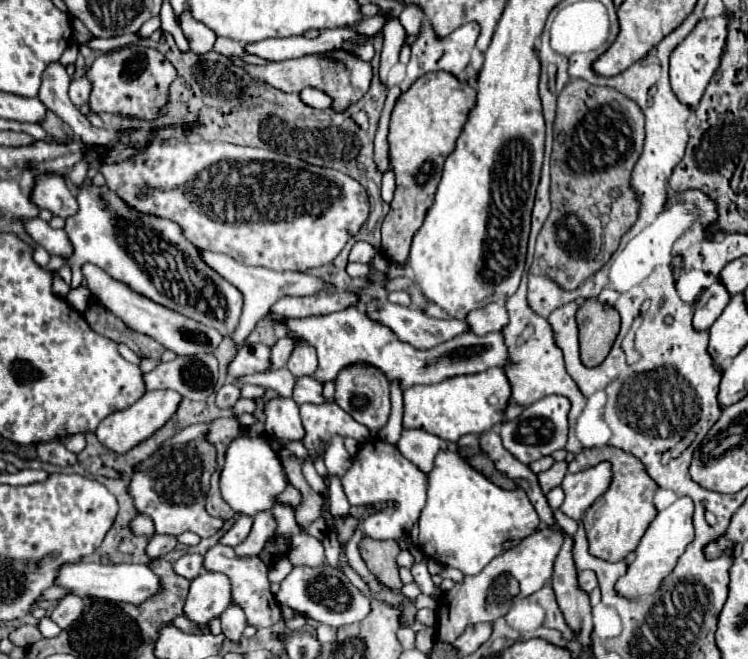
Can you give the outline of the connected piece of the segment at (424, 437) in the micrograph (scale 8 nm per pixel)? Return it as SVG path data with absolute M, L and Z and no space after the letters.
M404 430L396 446L402 456L414 462L424 474L430 474L430 470L434 468L436 454L448 450L448 442L442 442L442 438L434 438L434 434L422 434L422 430Z

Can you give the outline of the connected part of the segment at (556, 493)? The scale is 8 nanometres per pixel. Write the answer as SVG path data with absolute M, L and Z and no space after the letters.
M558 486L558 488L552 488L552 490L546 494L546 500L548 500L548 506L550 506L552 510L560 508L562 502L564 502L564 492L562 492L562 488L560 488L560 486Z

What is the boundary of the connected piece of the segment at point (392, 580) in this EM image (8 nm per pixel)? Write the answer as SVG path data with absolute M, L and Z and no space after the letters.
M364 536L358 544L360 556L370 568L370 572L388 588L400 590L402 582L398 576L398 564L396 556L400 552L398 544L394 540L374 540Z

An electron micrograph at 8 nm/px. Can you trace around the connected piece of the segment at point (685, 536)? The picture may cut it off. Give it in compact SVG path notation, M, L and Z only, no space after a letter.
M678 498L672 506L668 506L666 510L656 514L656 518L648 526L646 534L642 536L640 544L636 546L634 558L628 564L626 574L622 578L618 578L618 582L616 582L618 596L622 596L622 598L638 598L638 596L654 594L658 590L662 580L674 570L678 558L682 556L682 552L686 550L686 546L694 538L692 512L694 512L694 504L690 502L690 498Z

